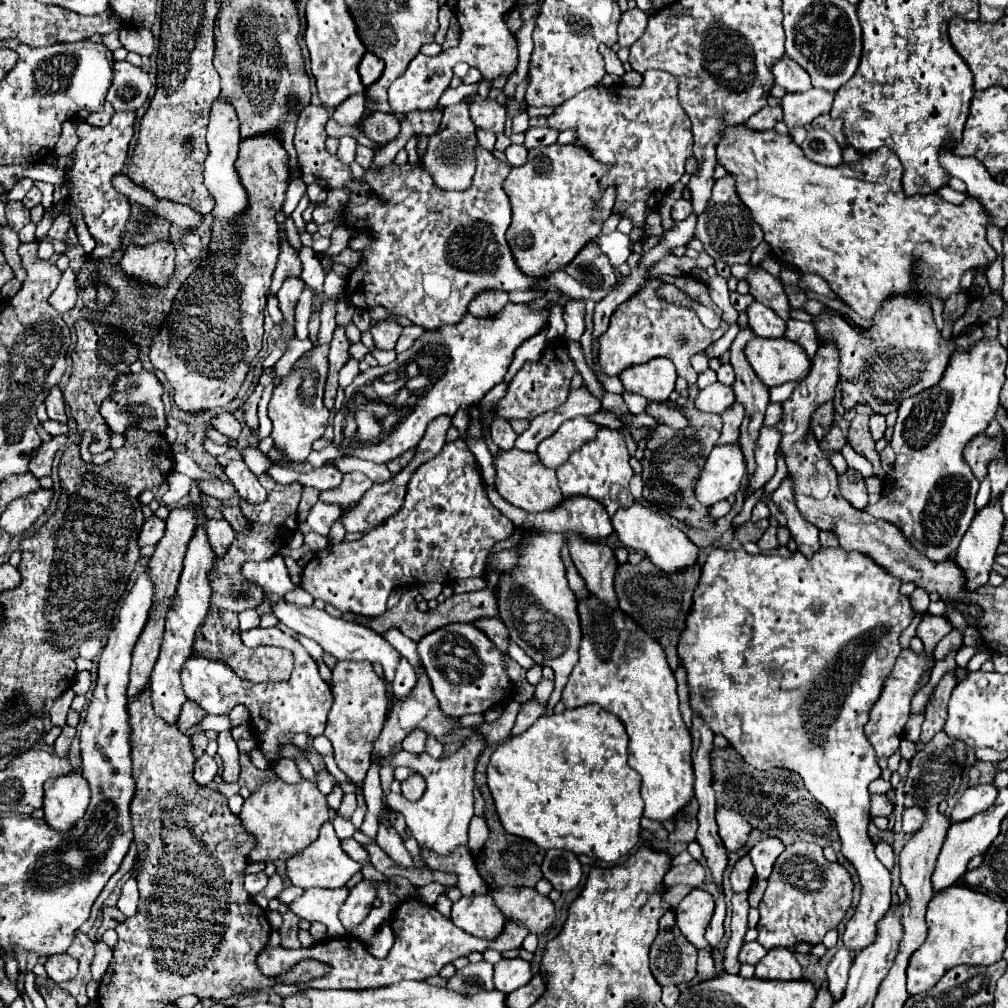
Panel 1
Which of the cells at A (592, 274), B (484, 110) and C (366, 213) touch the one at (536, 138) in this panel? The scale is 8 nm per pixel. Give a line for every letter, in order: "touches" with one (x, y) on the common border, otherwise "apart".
A: touches (576, 254)
B: apart
C: touches (507, 229)

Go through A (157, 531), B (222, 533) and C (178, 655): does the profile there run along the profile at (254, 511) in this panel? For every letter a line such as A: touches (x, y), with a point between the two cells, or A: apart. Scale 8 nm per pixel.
A: apart
B: touches (228, 546)
C: touches (208, 606)

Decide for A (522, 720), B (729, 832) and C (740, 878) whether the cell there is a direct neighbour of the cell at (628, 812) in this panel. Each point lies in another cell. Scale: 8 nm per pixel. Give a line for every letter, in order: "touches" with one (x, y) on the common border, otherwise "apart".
A: touches (528, 728)
B: apart
C: apart

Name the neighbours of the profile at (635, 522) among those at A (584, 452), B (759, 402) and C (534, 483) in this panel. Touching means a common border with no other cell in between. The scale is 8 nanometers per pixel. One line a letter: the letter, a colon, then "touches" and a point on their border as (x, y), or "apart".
A: touches (622, 507)
B: apart
C: apart

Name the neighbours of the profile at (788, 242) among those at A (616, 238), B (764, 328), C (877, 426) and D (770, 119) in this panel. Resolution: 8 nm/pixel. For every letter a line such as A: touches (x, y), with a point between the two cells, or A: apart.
A: apart
B: apart
C: apart
D: touches (756, 130)

